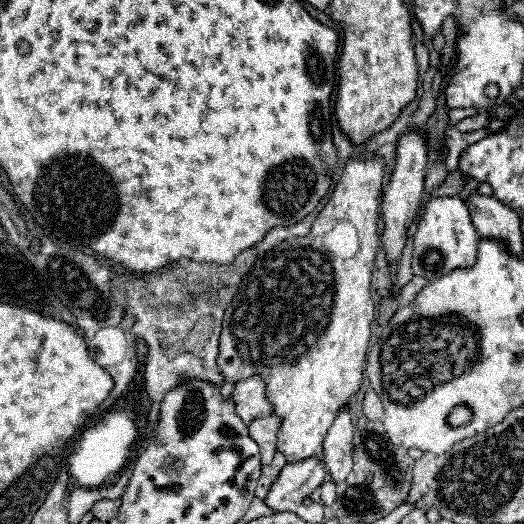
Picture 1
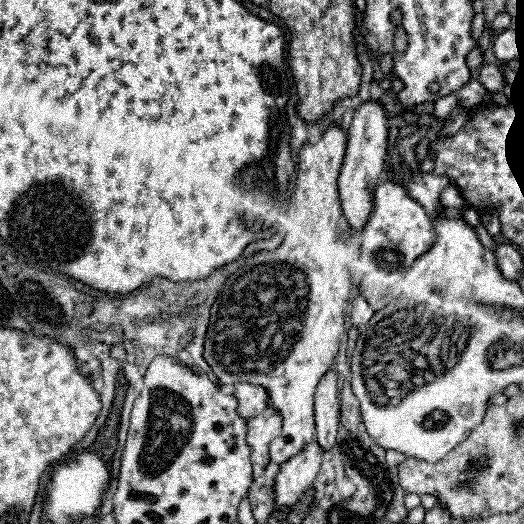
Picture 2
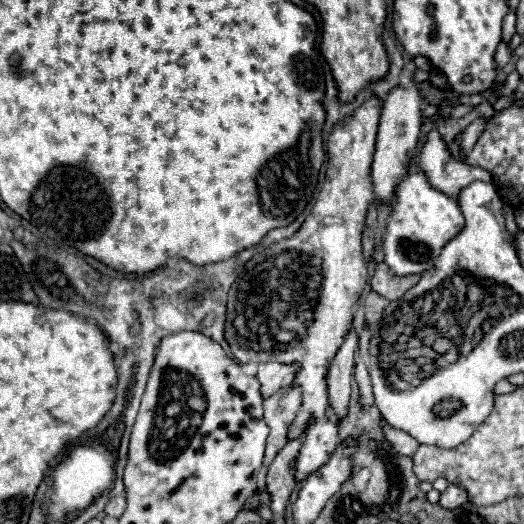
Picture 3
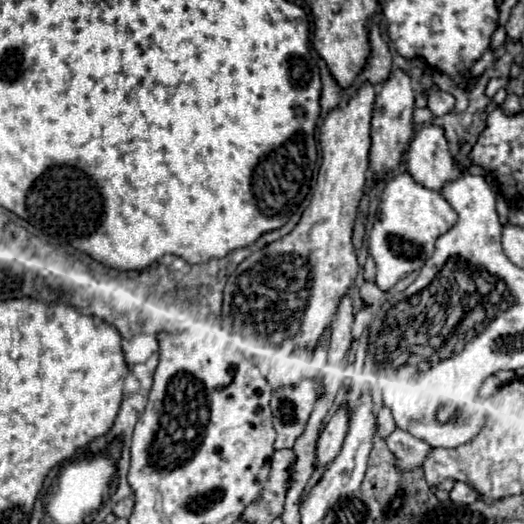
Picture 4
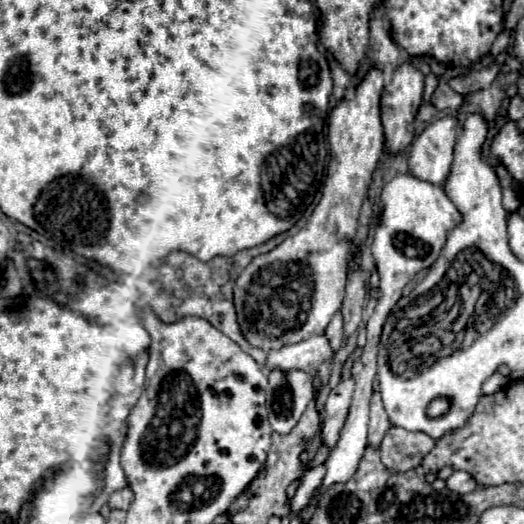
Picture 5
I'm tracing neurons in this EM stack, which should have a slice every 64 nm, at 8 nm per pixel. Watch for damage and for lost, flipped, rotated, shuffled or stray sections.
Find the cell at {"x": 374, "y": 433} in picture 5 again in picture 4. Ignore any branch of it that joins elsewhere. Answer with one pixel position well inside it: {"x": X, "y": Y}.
{"x": 387, "y": 425}

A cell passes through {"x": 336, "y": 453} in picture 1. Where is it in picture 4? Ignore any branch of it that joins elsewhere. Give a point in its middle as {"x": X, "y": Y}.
{"x": 341, "y": 338}

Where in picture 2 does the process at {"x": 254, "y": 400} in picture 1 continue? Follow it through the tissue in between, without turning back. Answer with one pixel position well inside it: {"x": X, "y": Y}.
{"x": 251, "y": 400}

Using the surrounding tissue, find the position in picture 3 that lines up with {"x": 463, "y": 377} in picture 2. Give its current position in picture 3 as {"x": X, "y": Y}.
{"x": 478, "y": 365}

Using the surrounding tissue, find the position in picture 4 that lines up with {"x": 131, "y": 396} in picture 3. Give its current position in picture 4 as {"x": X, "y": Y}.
{"x": 138, "y": 399}

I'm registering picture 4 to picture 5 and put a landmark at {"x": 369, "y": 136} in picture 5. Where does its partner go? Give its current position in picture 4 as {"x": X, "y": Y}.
{"x": 360, "y": 138}

